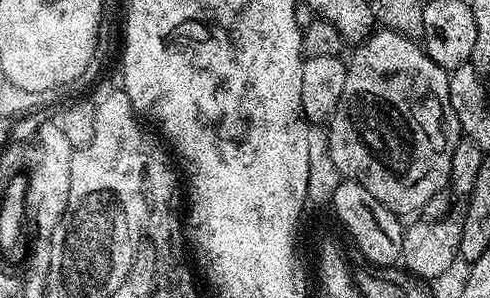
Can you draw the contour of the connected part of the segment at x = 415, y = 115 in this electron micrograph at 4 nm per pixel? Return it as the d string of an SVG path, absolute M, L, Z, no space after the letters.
M382 28L376 29L372 34L370 34L365 41L358 43L354 47L355 55L352 58L349 58L347 62L347 75L345 76L345 92L341 92L341 100L337 104L337 108L335 111L331 113L331 117L329 119L329 125L326 127L327 132L327 143L329 144L329 156L333 156L333 164L337 164L337 168L339 169L340 175L344 179L350 180L352 182L356 182L357 184L361 184L361 188L365 188L365 192L369 192L373 196L377 196L377 200L381 200L381 204L385 204L385 208L389 208L393 213L398 214L400 216L406 216L406 214L411 214L414 212L422 211L423 206L425 204L429 204L429 200L433 200L433 196L437 196L437 192L441 192L442 190L447 190L450 180L451 180L451 161L453 160L453 152L451 151L453 145L453 137L451 138L451 126L453 130L453 123L455 122L455 113L453 112L453 108L449 104L449 80L447 79L448 71L443 70L434 60L428 56L427 51L423 49L422 45L416 39L406 38L405 36L401 36L397 32L393 32L392 30L384 30Z

